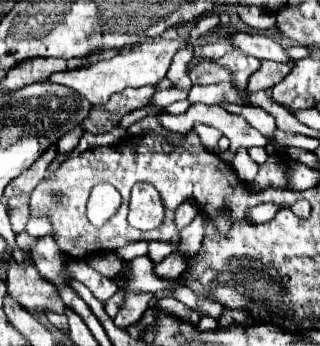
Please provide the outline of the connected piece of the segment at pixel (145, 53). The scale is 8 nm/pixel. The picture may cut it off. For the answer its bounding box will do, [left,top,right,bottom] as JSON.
[50,40,186,104]

